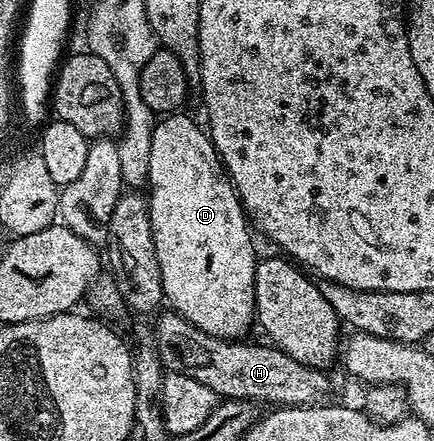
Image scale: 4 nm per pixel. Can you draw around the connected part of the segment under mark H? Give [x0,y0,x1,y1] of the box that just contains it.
[155,310,333,408]

